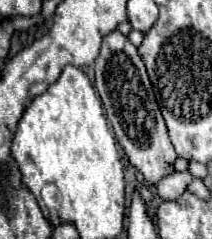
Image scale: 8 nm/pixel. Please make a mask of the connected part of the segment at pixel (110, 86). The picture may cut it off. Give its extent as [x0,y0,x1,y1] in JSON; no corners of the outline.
[94,30,176,186]

